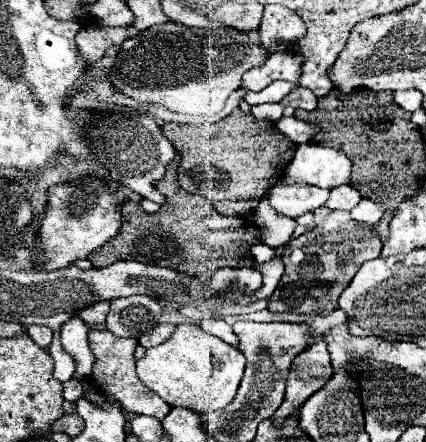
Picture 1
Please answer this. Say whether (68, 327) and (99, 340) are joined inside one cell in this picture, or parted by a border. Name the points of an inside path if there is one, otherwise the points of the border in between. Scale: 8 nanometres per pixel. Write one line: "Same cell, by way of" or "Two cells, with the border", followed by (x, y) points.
Two cells, with the border (87, 379), (87, 377), (92, 373), (92, 366), (95, 362), (92, 350), (89, 349), (88, 342), (88, 332), (92, 328)

